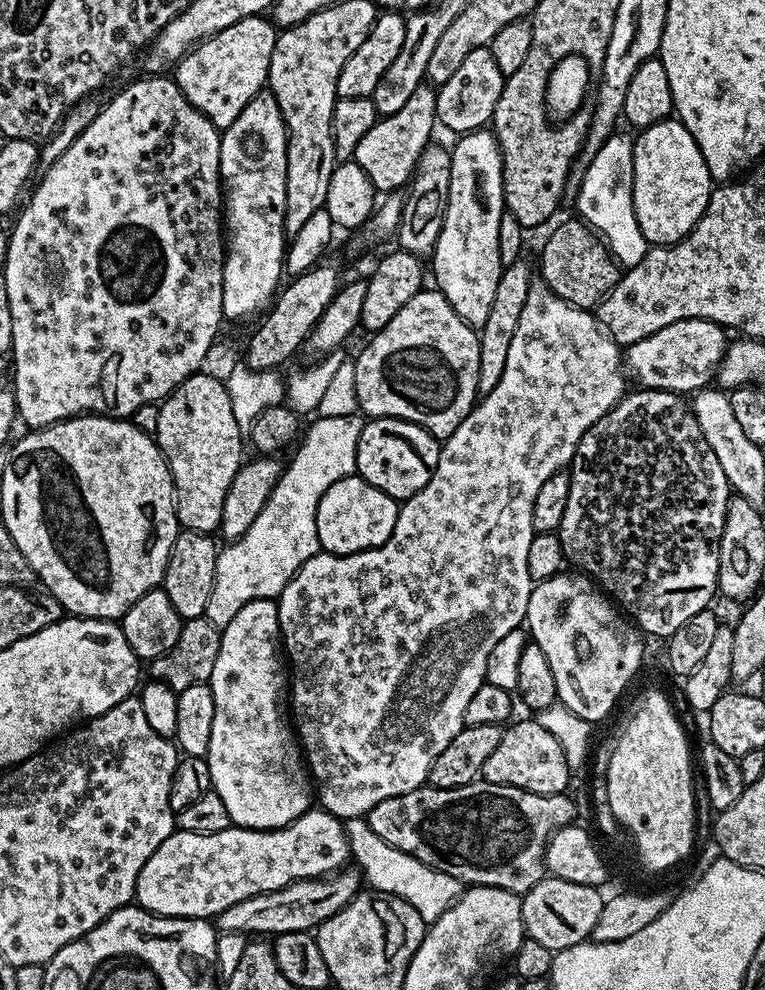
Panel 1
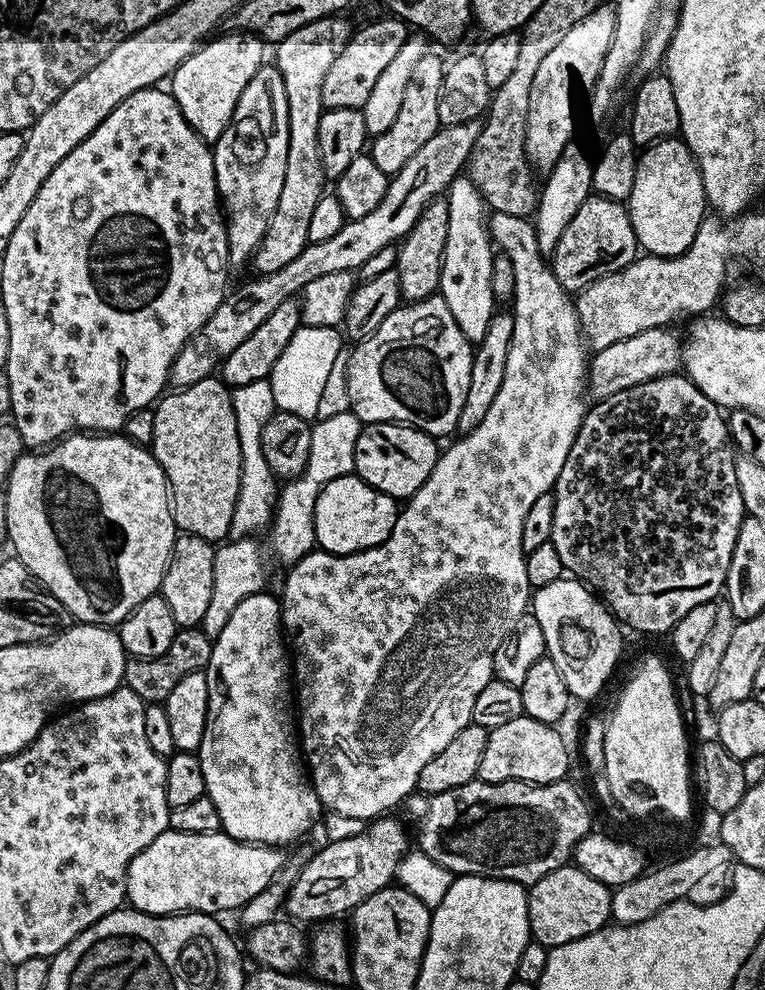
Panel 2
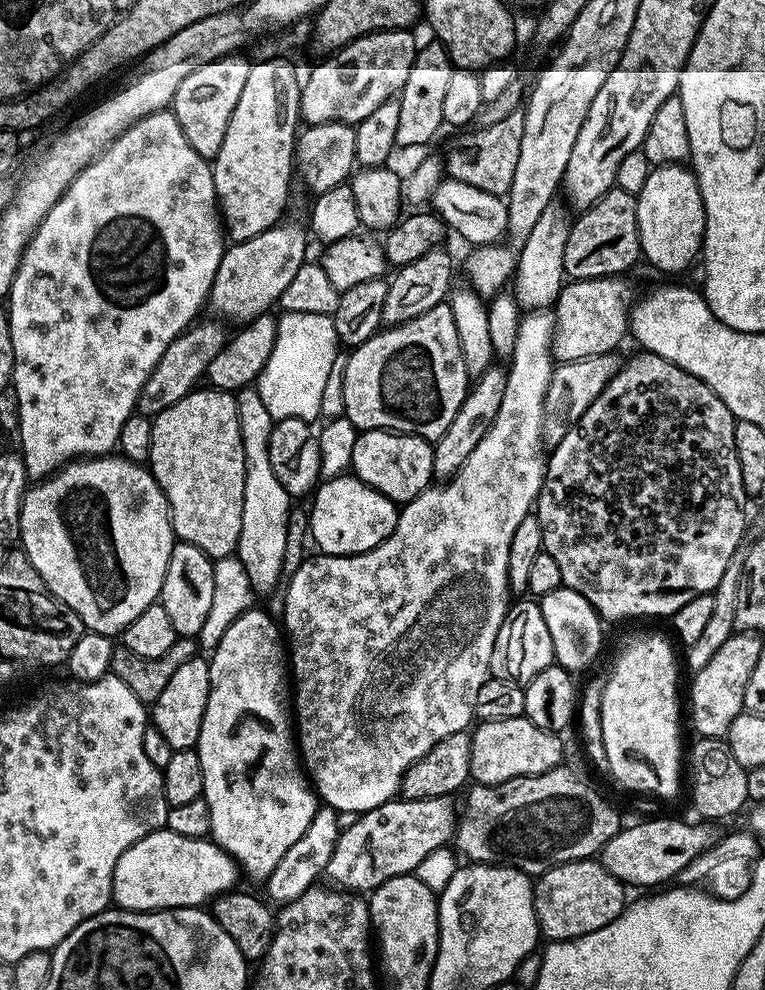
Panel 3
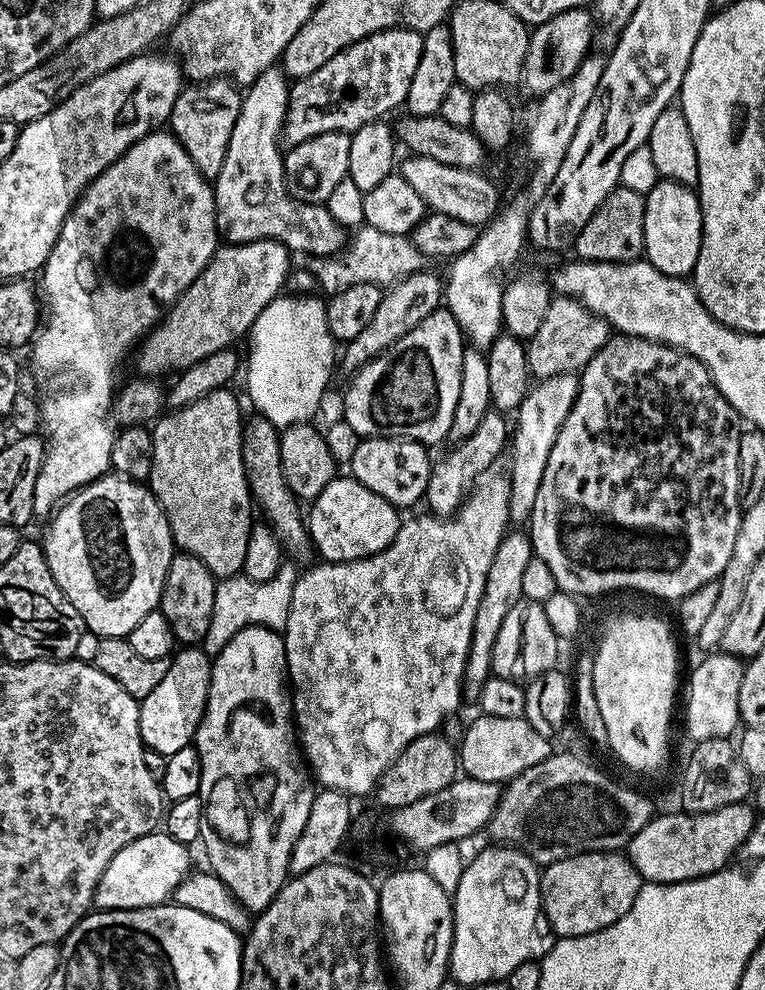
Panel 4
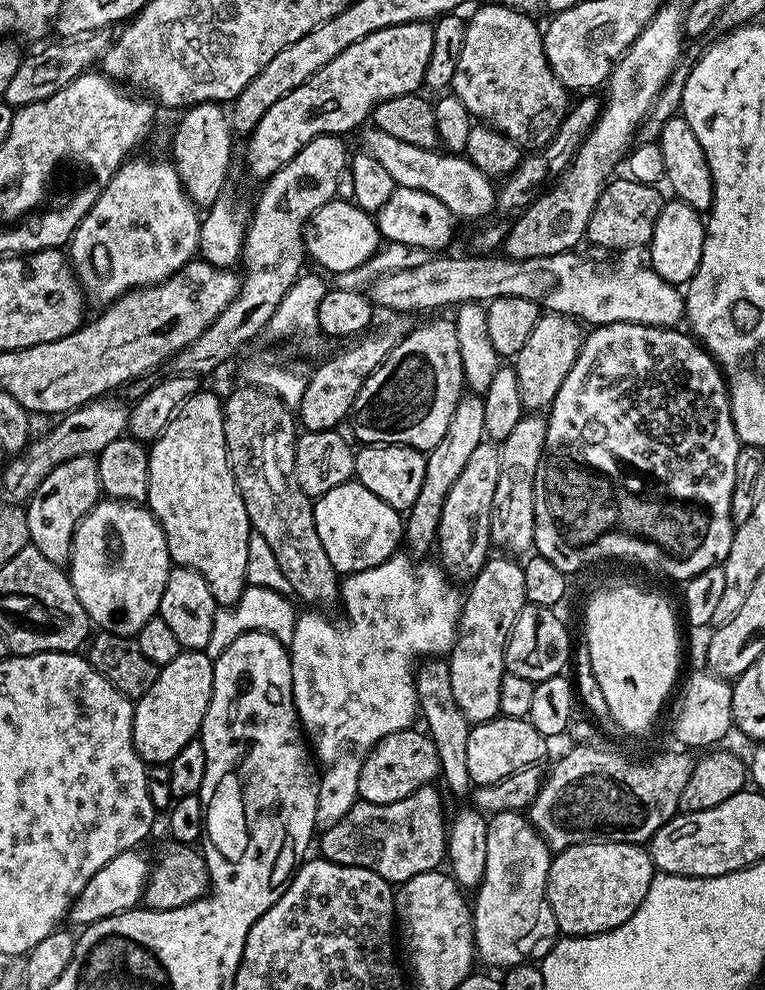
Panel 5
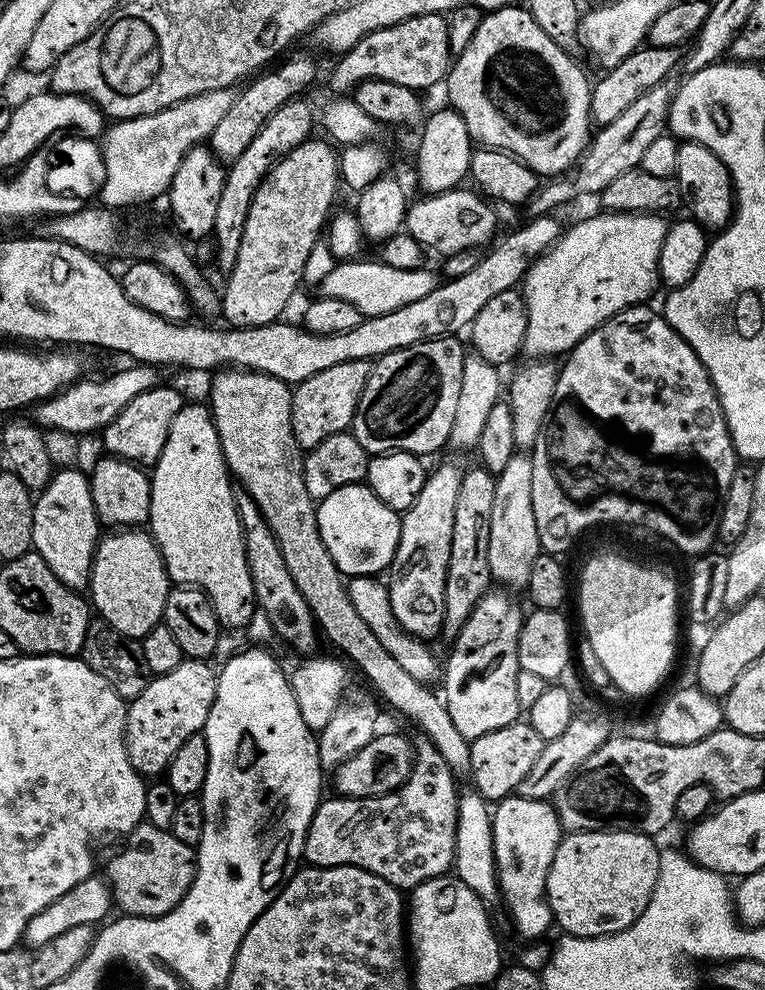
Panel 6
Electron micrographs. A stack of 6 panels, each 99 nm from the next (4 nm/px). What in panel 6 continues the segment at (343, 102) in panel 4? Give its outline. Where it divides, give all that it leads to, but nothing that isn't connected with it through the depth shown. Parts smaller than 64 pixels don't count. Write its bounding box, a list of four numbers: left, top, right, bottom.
[210,13,453,274]

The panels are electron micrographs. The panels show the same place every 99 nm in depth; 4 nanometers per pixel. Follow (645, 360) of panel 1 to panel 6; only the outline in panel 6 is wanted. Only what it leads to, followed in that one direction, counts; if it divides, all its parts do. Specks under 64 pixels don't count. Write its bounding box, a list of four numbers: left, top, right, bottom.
[490,454,542,590]

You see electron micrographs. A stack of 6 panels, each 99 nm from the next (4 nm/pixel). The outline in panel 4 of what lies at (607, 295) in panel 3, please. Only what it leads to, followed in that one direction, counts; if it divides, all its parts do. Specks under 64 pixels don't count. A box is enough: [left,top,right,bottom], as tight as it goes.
[527,295,609,378]

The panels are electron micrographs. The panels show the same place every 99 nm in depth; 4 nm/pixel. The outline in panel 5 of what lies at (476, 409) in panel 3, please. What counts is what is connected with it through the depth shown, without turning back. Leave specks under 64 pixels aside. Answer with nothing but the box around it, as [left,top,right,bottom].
[436,442,500,582]

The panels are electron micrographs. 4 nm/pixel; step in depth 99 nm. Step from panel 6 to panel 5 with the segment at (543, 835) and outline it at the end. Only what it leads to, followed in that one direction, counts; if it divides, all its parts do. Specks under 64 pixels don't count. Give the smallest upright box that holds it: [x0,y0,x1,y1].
[472,811,553,970]

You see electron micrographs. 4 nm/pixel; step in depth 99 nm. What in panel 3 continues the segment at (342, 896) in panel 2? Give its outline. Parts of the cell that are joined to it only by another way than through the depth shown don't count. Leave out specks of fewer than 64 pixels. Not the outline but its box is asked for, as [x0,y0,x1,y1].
[326,796,458,894]

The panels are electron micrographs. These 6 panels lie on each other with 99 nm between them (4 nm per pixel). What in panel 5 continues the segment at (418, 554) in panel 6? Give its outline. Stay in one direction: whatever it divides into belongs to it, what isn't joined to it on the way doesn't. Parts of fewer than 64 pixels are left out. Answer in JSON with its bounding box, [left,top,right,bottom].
[404,395,486,553]

